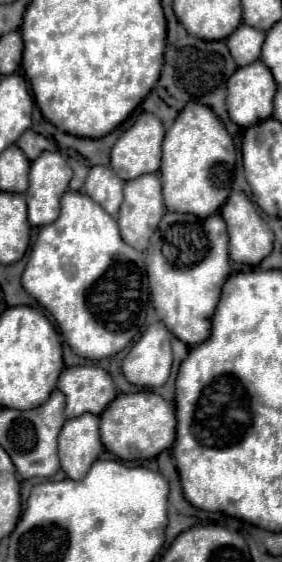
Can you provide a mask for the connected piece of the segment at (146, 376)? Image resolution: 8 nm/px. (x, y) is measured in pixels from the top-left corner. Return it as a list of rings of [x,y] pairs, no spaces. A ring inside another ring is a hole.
[[[162,322],[148,326],[122,362],[122,372],[130,384],[156,388],[168,380],[172,370],[170,338],[172,334]]]

